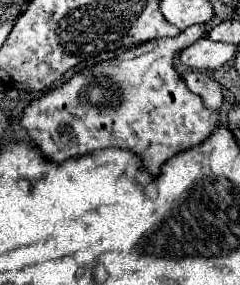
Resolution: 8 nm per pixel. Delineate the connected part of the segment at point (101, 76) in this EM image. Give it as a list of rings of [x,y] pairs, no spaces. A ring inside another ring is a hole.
[[[191,26],[177,38],[157,38],[125,50],[109,64],[93,70],[83,68],[63,86],[33,100],[21,116],[21,126],[53,162],[119,146],[139,152],[143,166],[155,176],[171,156],[207,140],[215,122],[219,122],[219,116],[203,106],[203,100],[183,84],[173,66],[175,52],[191,46],[201,36],[203,26]],[[109,78],[113,88],[109,88]]]

